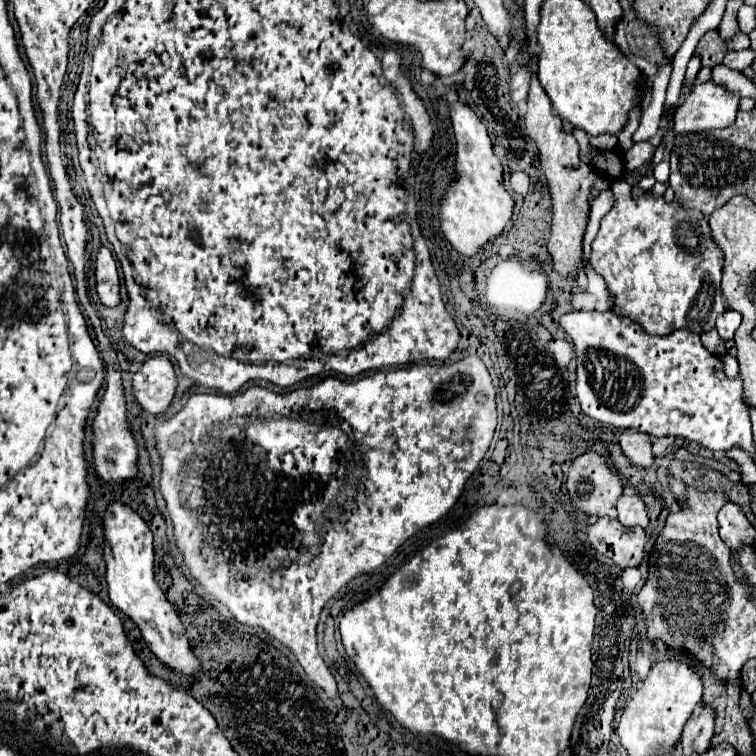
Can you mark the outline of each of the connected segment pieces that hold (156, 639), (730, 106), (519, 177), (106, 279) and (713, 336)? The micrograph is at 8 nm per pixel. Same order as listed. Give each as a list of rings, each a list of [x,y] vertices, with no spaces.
[[[111,502],[103,512],[103,532],[105,532],[103,560],[107,566],[107,586],[111,602],[133,618],[151,652],[161,662],[165,662],[169,668],[185,676],[193,676],[199,670],[199,662],[189,648],[189,640],[183,632],[175,606],[167,602],[165,594],[155,582],[153,534],[149,526],[139,514],[135,514],[135,510],[131,510],[123,502]]]
[[[713,82],[697,84],[683,106],[673,116],[675,134],[705,132],[713,128],[727,128],[733,124],[739,110],[739,96],[727,94]]]
[[[515,172],[515,174],[511,174],[509,184],[511,184],[511,190],[513,190],[515,194],[525,196],[525,194],[527,194],[527,188],[529,188],[529,176],[523,174],[523,172]]]
[[[101,246],[95,258],[95,278],[97,294],[105,306],[115,306],[119,302],[119,272],[117,262],[107,246]]]
[[[713,328],[711,332],[707,332],[707,334],[703,334],[701,340],[703,340],[703,346],[705,346],[713,356],[723,358],[723,356],[727,354],[727,350],[725,350],[725,342],[721,340],[721,336],[717,334],[715,328]]]

